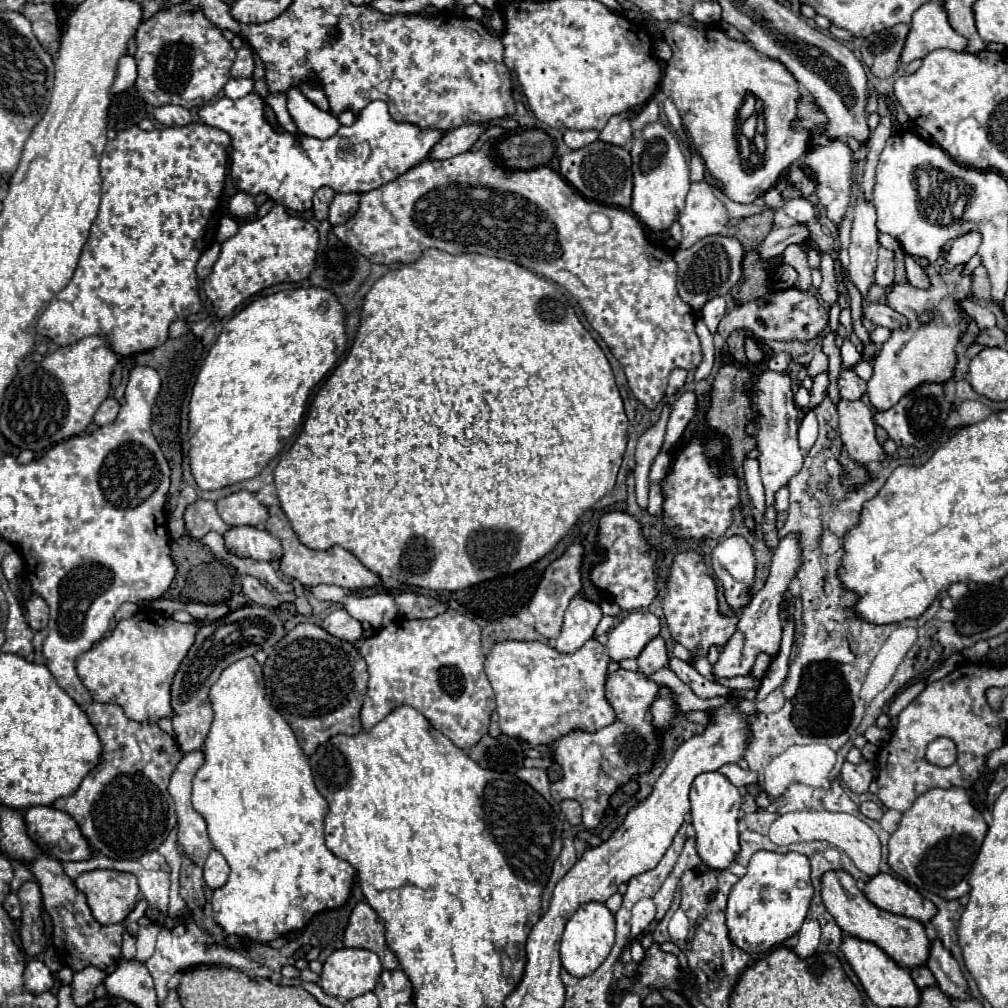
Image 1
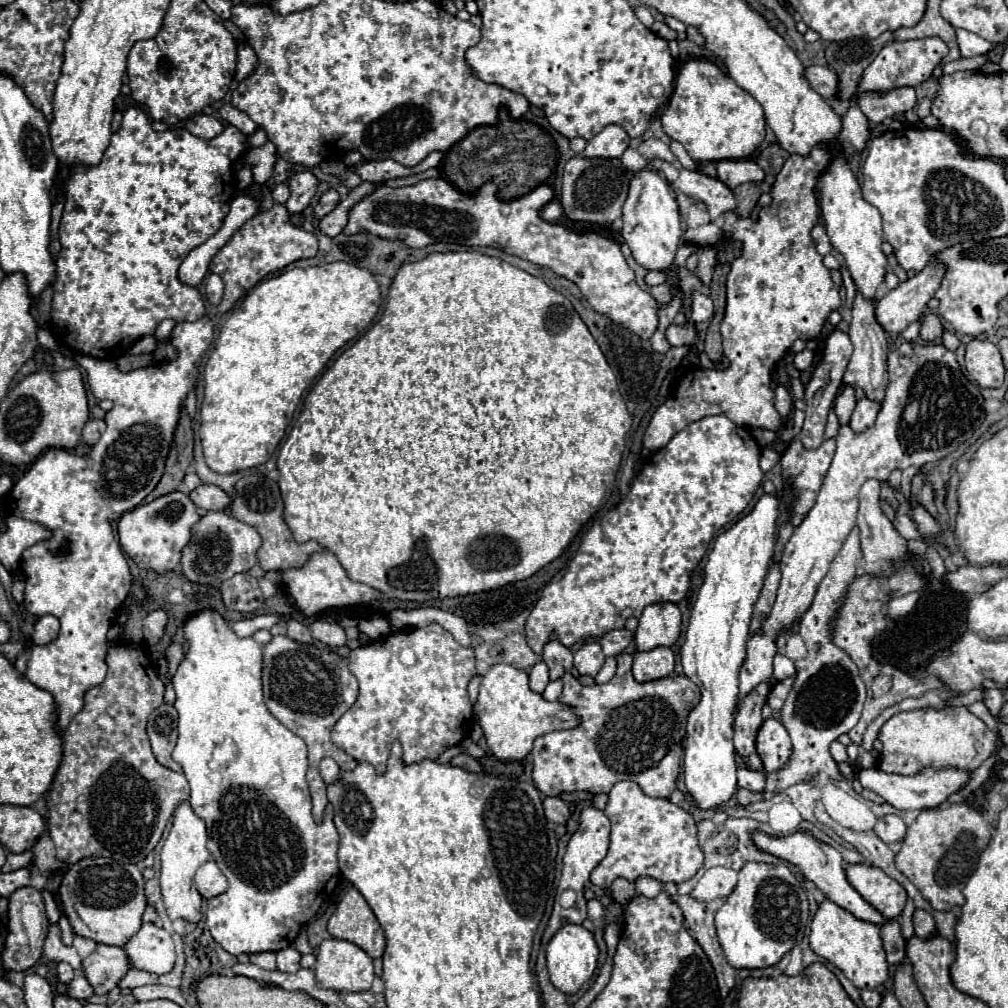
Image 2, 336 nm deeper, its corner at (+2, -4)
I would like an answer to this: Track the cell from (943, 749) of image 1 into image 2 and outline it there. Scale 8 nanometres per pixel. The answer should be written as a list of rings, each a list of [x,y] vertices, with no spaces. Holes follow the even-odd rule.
[[[926,766],[924,770],[920,770],[914,776],[900,776],[900,774],[886,774],[878,768],[870,768],[870,770],[860,770],[858,780],[864,788],[874,790],[876,794],[880,794],[888,804],[892,804],[898,810],[926,810],[926,808],[936,808],[940,804],[944,804],[952,794],[960,792],[972,778],[970,770],[960,770],[960,768],[934,768],[934,766]]]

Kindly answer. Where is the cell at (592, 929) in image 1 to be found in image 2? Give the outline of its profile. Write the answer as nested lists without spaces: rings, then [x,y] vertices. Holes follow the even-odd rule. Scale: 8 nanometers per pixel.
[[[566,924],[562,926],[554,938],[550,940],[550,944],[546,946],[546,966],[550,972],[550,980],[552,984],[562,990],[564,994],[574,994],[580,990],[582,984],[586,984],[598,966],[598,944],[594,940],[594,934],[590,930],[586,930],[584,926],[578,924]]]

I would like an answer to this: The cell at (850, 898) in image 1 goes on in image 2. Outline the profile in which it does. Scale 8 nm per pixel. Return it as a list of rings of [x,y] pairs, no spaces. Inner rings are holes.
[[[756,832],[756,834],[754,834],[754,844],[756,844],[760,850],[764,850],[764,852],[770,852],[770,854],[774,854],[774,856],[778,856],[778,858],[784,858],[784,860],[792,862],[792,864],[804,874],[806,880],[814,882],[816,888],[824,892],[826,898],[830,898],[834,904],[838,904],[838,906],[842,906],[844,910],[848,910],[850,914],[854,914],[858,920],[872,922],[872,924],[878,924],[878,926],[882,926],[882,924],[888,922],[872,904],[868,904],[868,902],[852,888],[852,884],[848,882],[846,872],[844,872],[844,858],[842,858],[842,854],[840,854],[836,848],[832,848],[832,846],[828,846],[828,844],[824,844],[824,842],[820,842],[820,840],[816,840],[810,832],[794,832],[794,834],[782,836],[782,838],[774,838],[774,836],[766,836],[766,834]]]

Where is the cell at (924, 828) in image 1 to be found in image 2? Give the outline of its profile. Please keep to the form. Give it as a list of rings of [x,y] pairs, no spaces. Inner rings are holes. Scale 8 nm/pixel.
[[[966,804],[922,810],[902,840],[896,868],[922,892],[934,910],[952,910],[964,904],[964,886],[976,870],[982,850],[990,842],[990,824]]]

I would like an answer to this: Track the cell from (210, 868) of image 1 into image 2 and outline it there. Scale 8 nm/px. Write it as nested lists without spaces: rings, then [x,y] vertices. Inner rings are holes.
[[[208,860],[204,866],[200,866],[194,880],[196,880],[198,892],[204,898],[220,896],[228,888],[228,880],[226,880],[226,876],[222,874],[222,870],[218,868],[218,864],[214,860]]]

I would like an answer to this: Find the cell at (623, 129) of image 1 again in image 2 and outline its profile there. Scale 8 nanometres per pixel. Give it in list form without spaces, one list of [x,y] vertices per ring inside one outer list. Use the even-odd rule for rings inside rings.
[[[618,124],[606,126],[598,132],[586,146],[586,158],[620,158],[622,152],[630,146],[630,136]]]

